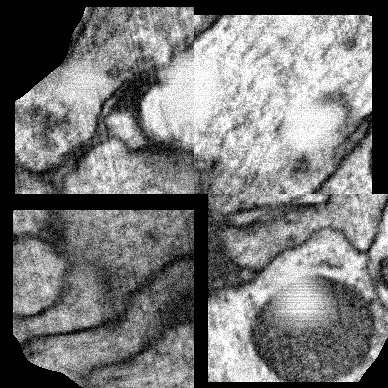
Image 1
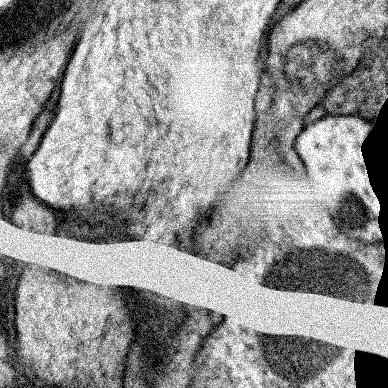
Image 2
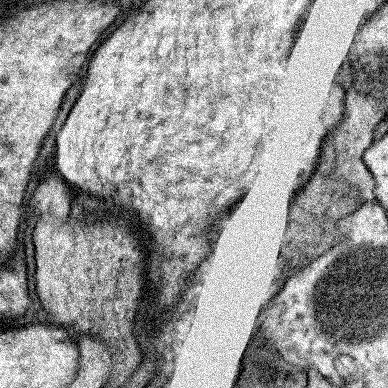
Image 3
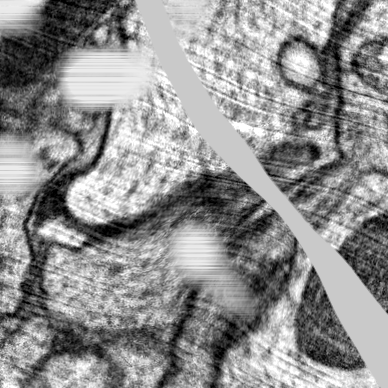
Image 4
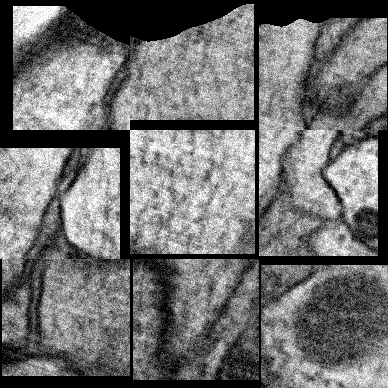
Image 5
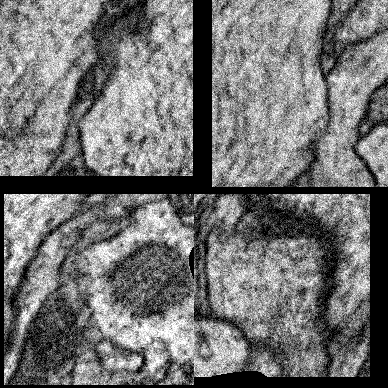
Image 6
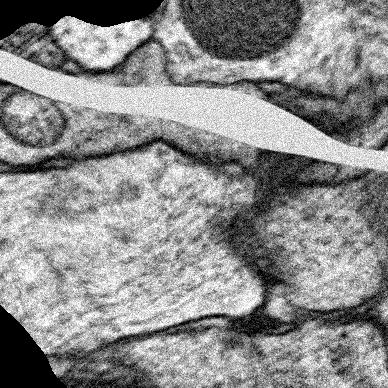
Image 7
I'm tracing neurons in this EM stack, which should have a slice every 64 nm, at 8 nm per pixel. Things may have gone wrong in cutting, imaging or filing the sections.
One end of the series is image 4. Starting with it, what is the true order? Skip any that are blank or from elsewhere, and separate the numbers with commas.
4, 1, 7, 2, 3, 5, 6

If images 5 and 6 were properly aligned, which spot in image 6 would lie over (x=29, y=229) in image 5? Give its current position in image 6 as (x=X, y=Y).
(x=45, y=153)

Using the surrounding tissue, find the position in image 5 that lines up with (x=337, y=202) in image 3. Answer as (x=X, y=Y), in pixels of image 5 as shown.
(x=299, y=220)

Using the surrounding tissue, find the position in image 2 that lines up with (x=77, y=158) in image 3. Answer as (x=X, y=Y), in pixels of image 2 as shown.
(x=60, y=182)

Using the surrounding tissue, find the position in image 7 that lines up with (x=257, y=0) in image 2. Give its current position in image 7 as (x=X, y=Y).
(x=2, y=187)

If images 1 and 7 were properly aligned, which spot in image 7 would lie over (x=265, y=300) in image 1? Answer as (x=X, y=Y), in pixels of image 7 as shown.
(x=260, y=59)

